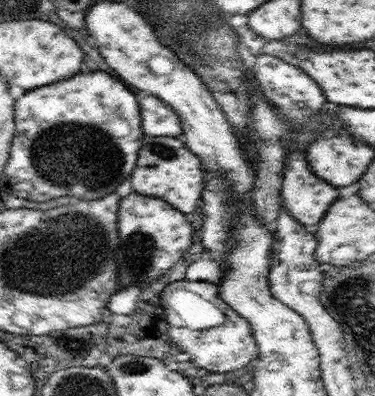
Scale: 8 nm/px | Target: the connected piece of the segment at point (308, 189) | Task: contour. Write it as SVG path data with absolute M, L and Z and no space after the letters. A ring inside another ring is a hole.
M294 149L289 153L287 164L284 168L280 193L281 203L289 211L289 214L311 230L316 229L318 223L324 219L328 208L339 196L339 191L335 185L324 183L320 176L311 171L311 165L306 159L305 152L294 151Z

